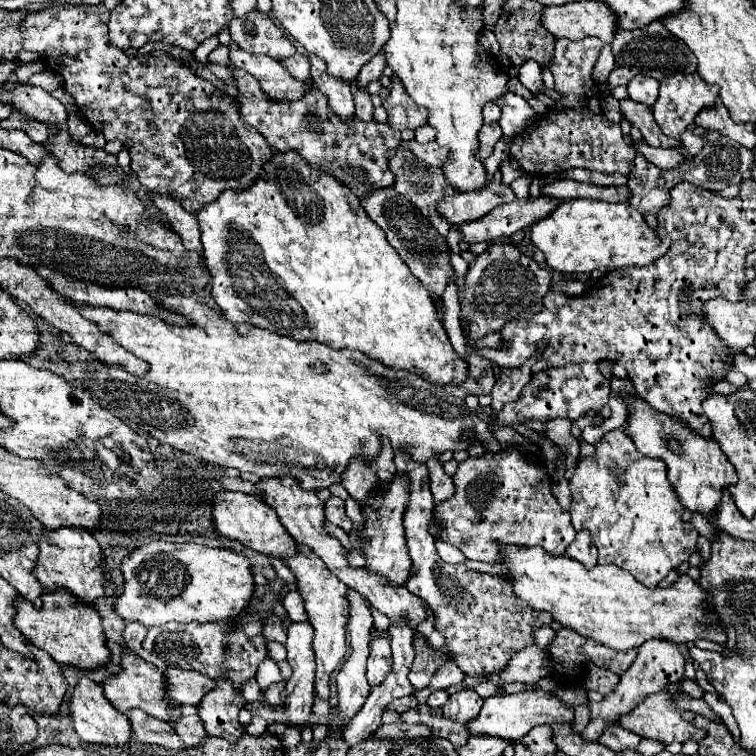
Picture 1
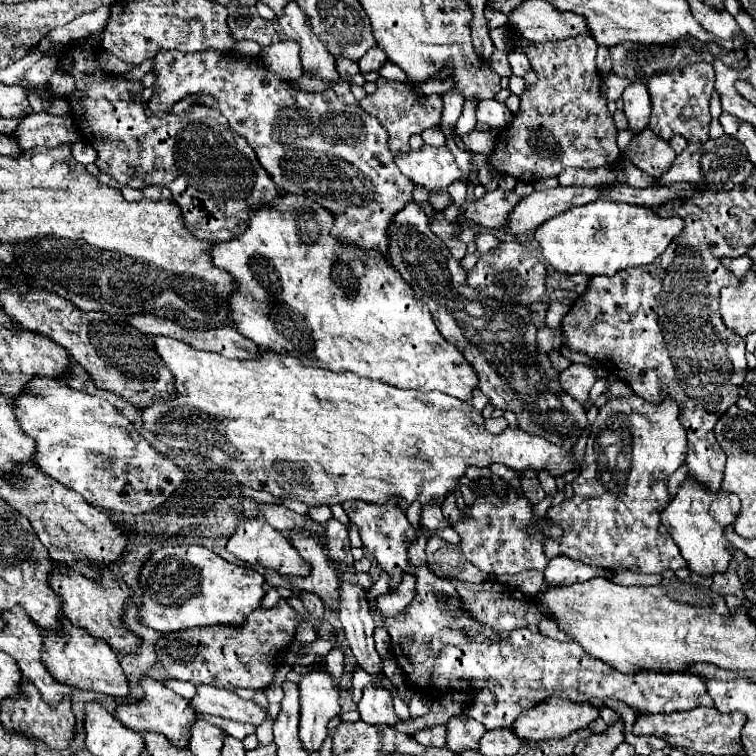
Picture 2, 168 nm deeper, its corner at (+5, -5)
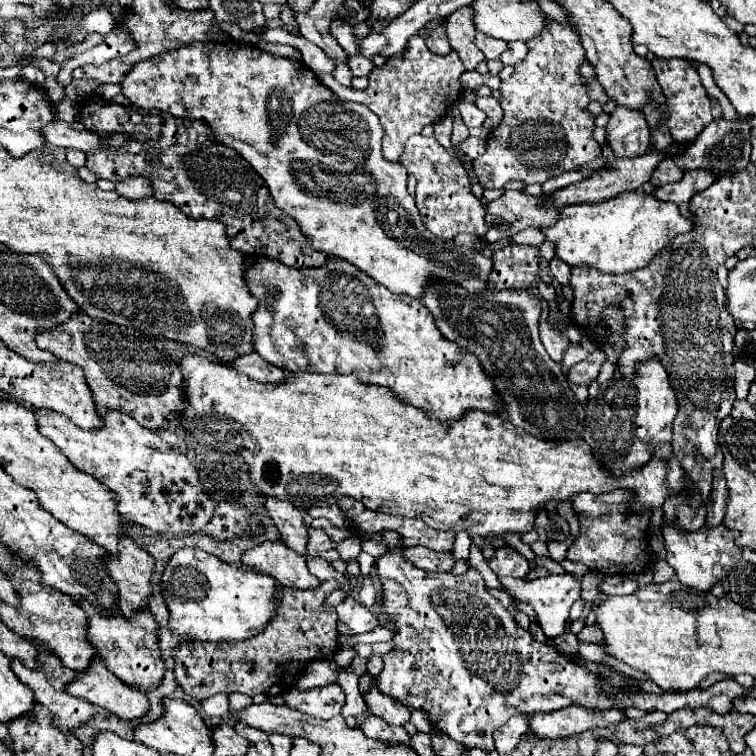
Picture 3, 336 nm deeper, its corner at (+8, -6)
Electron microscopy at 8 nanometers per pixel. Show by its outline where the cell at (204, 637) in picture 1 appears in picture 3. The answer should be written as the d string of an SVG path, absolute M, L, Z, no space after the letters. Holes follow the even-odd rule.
M336 580L324 582L316 590L298 592L294 588L280 588L278 614L268 628L244 642L184 642L174 650L174 674L178 686L194 700L206 700L218 692L242 692L248 696L266 694L278 696L288 692L304 664L334 654L340 644L336 636L336 610L324 608L332 590L340 588Z

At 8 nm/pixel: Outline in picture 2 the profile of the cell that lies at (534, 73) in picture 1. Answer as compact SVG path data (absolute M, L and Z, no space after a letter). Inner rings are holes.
M509 53L509 65L513 69L513 75L519 75L519 77L525 77L531 71L531 65L525 53Z

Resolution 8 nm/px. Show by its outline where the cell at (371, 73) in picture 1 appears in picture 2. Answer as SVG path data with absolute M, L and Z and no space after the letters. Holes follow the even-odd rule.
M373 47L369 49L361 59L359 59L359 69L361 69L361 75L365 73L371 73L371 71L379 71L383 65L385 65L385 53L379 49L379 47Z

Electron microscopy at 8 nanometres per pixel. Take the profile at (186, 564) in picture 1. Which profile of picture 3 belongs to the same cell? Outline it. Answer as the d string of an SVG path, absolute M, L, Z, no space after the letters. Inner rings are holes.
M182 548L170 558L162 574L162 594L170 610L172 632L202 642L252 638L266 628L278 610L278 588L272 576L230 566L198 548Z

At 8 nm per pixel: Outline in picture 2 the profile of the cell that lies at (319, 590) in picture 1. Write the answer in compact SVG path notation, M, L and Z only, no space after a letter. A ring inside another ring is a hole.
M317 661L307 673L299 675L297 671L289 671L287 679L297 683L299 681L299 691L301 691L301 723L299 723L299 735L303 741L303 747L307 751L319 751L325 737L327 737L327 723L339 713L339 687L333 679L333 675L329 675L325 661Z

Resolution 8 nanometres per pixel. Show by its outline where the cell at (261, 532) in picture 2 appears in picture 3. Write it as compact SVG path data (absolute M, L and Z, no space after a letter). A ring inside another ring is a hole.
M264 542L246 550L242 564L272 576L280 586L296 590L314 590L320 586L320 580L306 566L306 556L286 548L284 542Z

